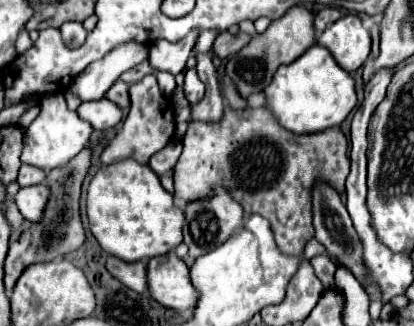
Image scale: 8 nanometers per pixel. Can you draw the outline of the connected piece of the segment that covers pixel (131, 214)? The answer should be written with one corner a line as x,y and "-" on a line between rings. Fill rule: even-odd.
126,159
124,163
114,163
100,167
88,187
88,219
90,231
94,233
100,247
118,259
124,261
142,261
158,255
166,255
174,251
182,243
182,225
184,225
184,211
174,205
172,195
160,185
158,175
148,167
140,165
134,159

